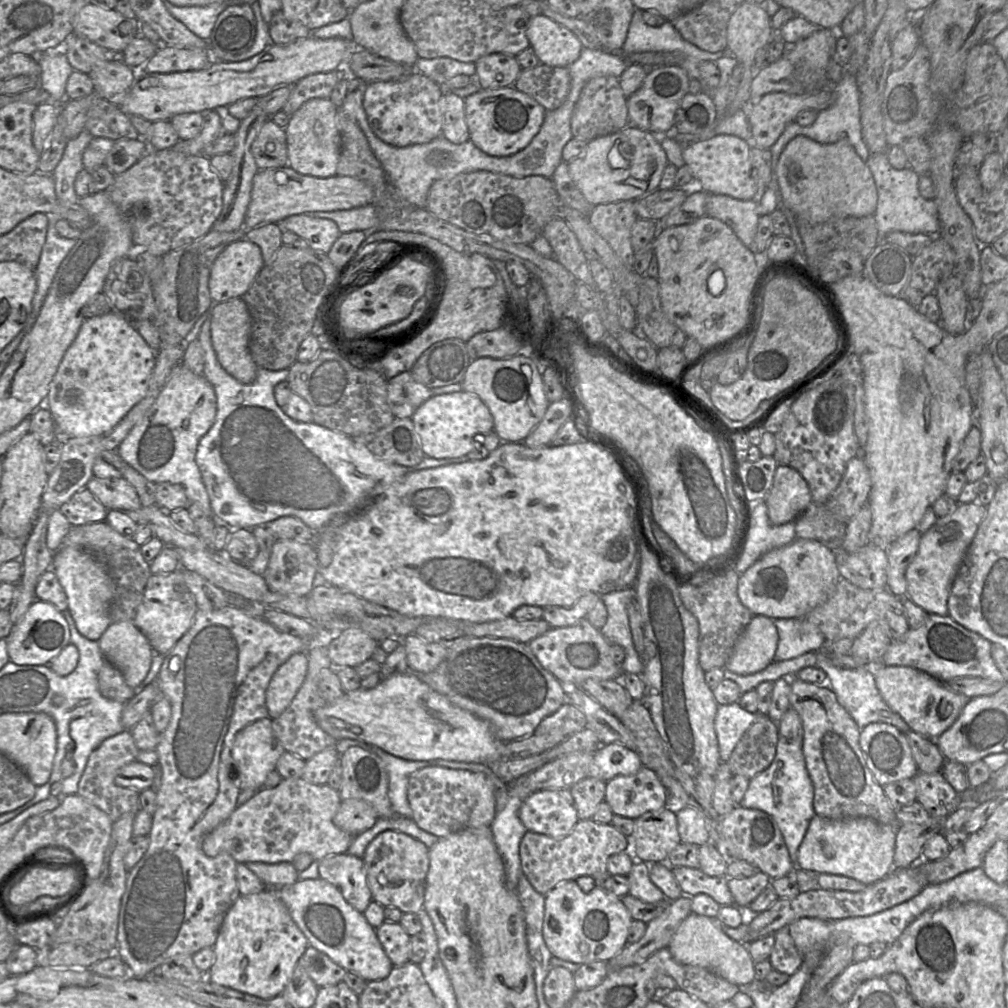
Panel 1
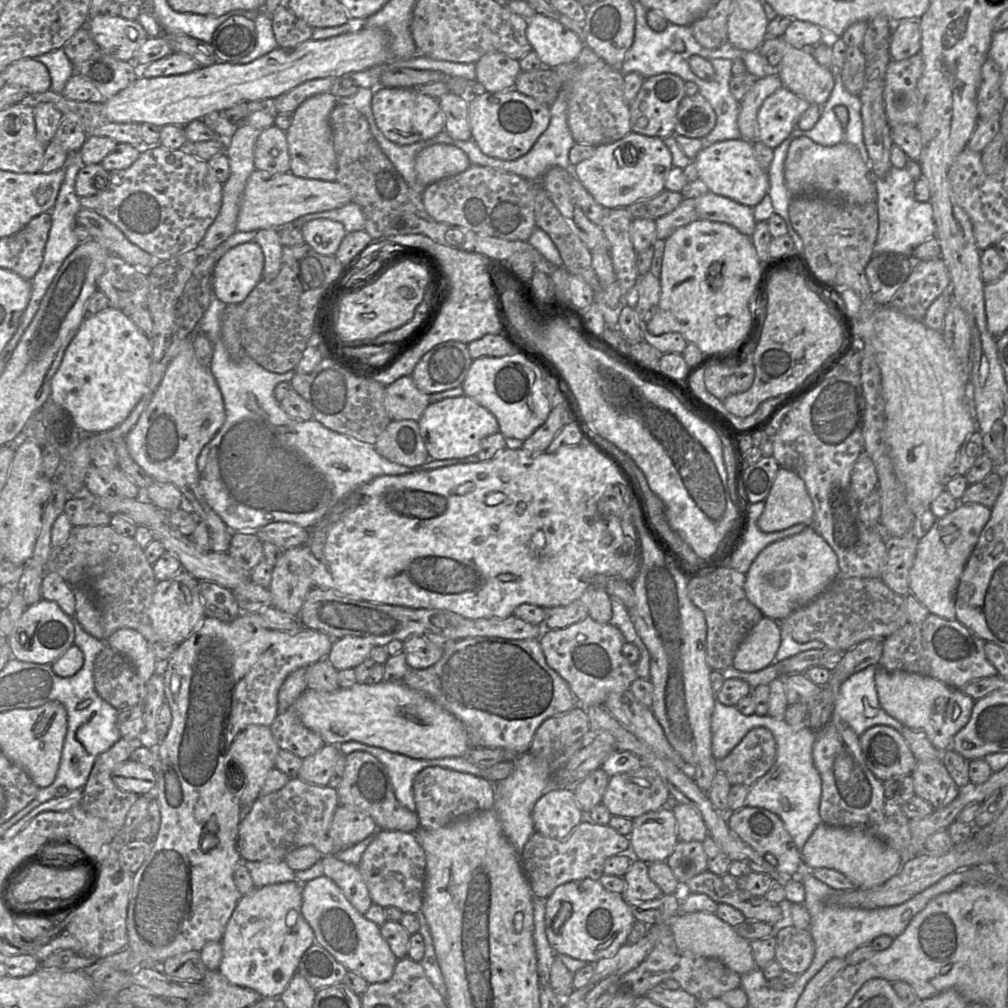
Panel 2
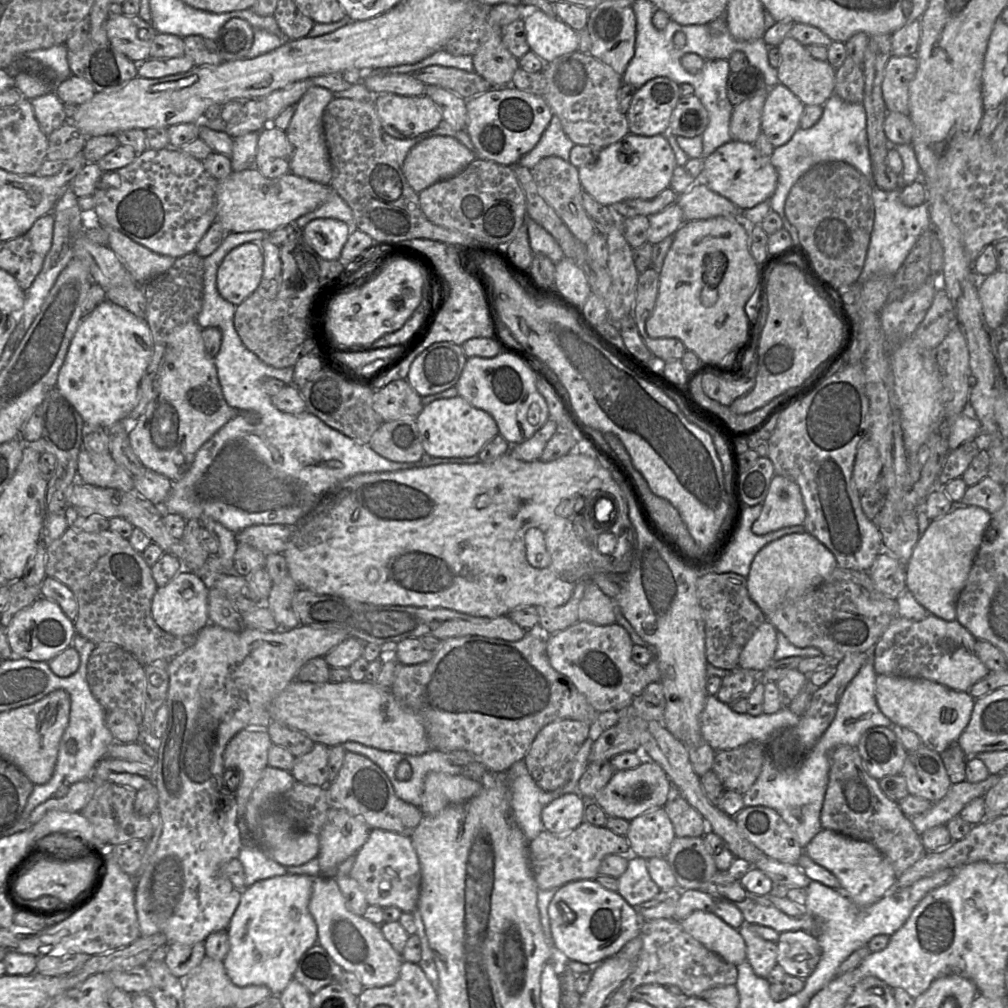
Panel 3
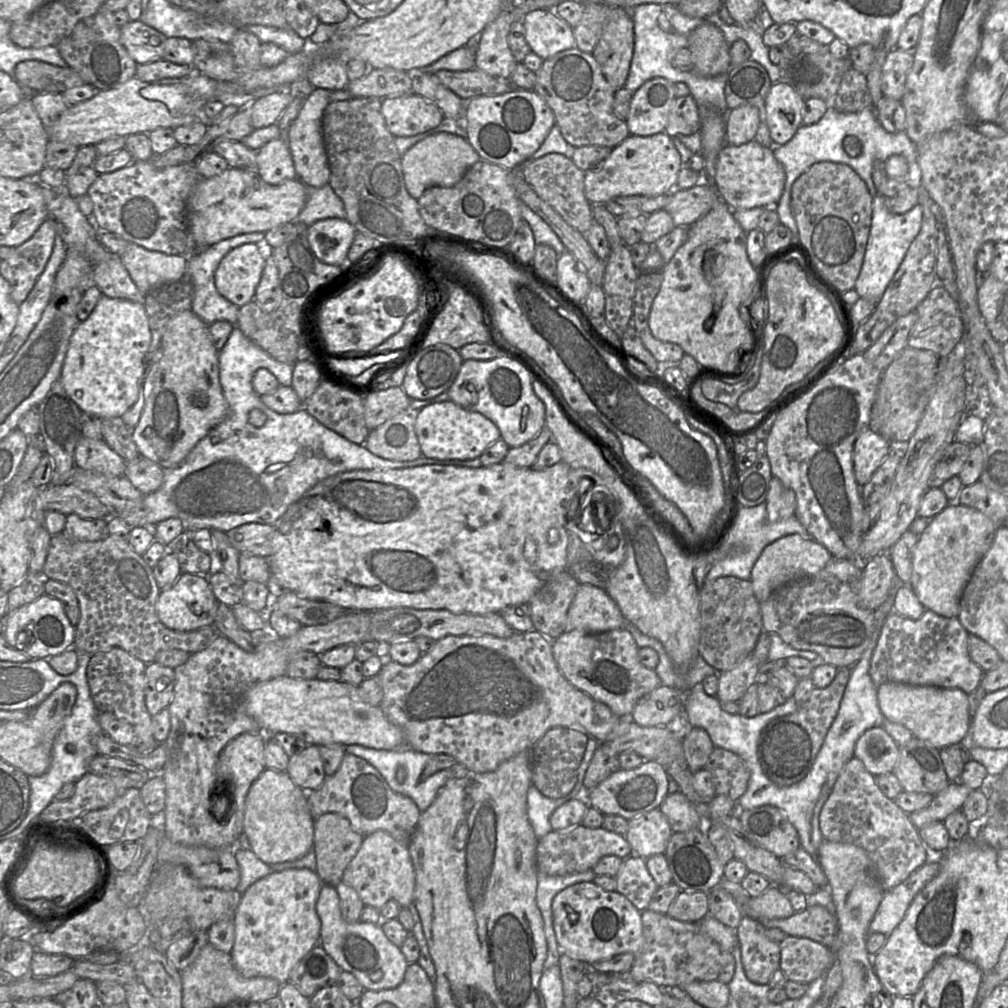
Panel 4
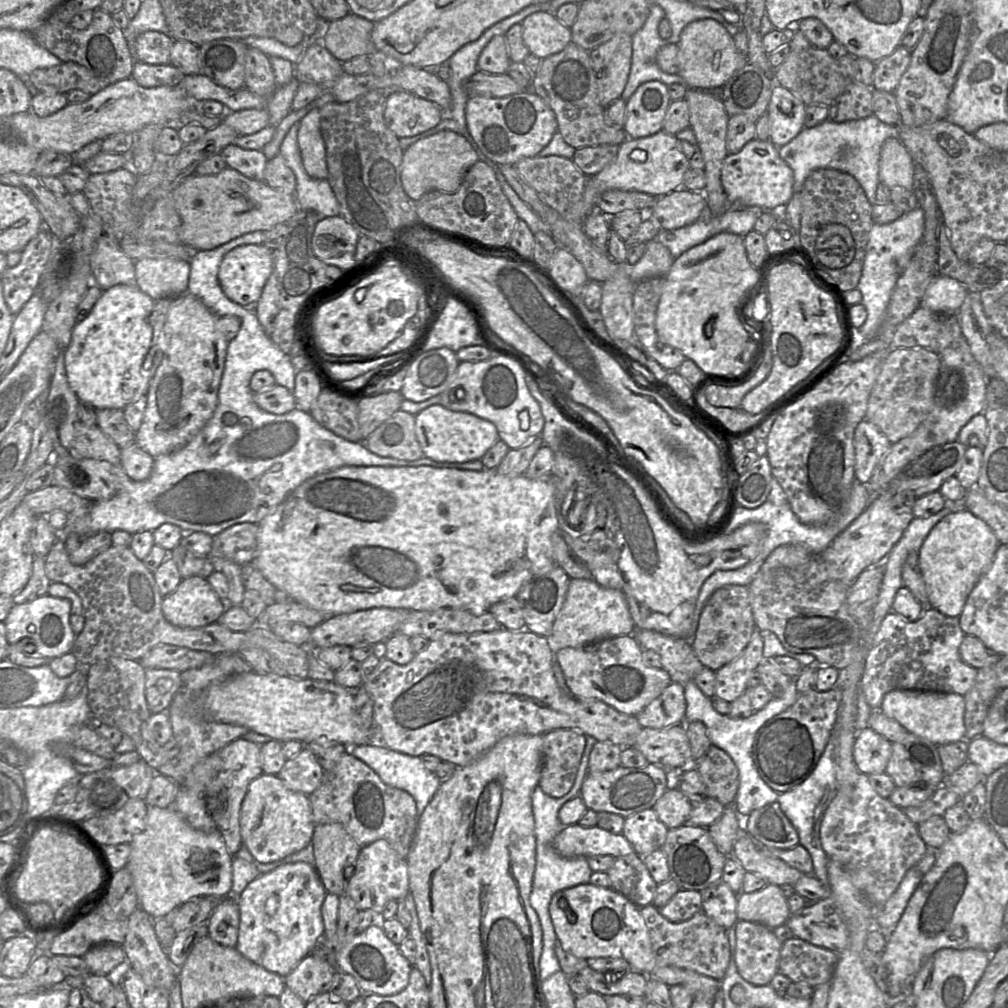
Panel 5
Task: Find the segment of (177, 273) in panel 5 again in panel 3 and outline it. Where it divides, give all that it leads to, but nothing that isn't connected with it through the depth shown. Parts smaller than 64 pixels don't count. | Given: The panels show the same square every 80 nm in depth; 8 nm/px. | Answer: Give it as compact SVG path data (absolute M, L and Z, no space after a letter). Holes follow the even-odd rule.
M112 227L103 228L108 235L108 247L121 259L139 285L166 272L177 259L157 254Z

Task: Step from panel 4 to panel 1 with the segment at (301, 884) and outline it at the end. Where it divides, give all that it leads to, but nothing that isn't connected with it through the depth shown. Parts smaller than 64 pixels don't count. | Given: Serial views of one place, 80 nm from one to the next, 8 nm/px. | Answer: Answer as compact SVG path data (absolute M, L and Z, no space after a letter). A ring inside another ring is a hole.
M277 888L241 895L224 919L214 945L216 961L207 978L244 994L273 999L282 995L308 947L307 937L292 919Z

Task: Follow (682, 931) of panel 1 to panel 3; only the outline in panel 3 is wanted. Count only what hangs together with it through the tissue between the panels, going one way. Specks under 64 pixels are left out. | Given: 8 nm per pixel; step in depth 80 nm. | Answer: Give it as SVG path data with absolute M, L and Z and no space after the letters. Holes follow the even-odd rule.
M694 911L680 920L680 925L695 940L726 962L738 966L746 957L746 944L738 929L713 912Z

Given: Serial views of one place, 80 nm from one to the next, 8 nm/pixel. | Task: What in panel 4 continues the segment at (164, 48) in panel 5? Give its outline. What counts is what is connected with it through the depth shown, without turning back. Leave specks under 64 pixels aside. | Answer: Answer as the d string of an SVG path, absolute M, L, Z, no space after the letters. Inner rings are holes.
M130 20L120 28L120 42L137 65L161 60L166 39L140 20Z

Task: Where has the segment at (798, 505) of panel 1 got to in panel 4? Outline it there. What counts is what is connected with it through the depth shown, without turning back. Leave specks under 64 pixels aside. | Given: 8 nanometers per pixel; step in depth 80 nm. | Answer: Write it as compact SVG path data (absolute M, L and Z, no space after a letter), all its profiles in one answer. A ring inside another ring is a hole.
M772 476L765 499L767 521L775 523L795 515L797 500L795 492Z

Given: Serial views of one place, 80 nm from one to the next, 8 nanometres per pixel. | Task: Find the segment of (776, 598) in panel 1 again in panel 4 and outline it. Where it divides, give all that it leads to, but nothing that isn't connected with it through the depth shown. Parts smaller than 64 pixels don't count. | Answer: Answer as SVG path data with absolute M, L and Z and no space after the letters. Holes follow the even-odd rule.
M799 534L777 539L763 549L751 572L750 582L757 601L766 601L775 590L787 583L817 574L832 558L823 545Z

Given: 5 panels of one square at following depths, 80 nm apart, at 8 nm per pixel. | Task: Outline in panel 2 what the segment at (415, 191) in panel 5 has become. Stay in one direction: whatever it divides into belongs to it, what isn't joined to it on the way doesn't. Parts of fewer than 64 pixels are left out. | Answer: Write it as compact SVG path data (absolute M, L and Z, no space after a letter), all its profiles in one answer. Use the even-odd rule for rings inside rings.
M448 144L428 146L420 151L415 159L416 177L424 186L455 176L470 166L465 152Z

